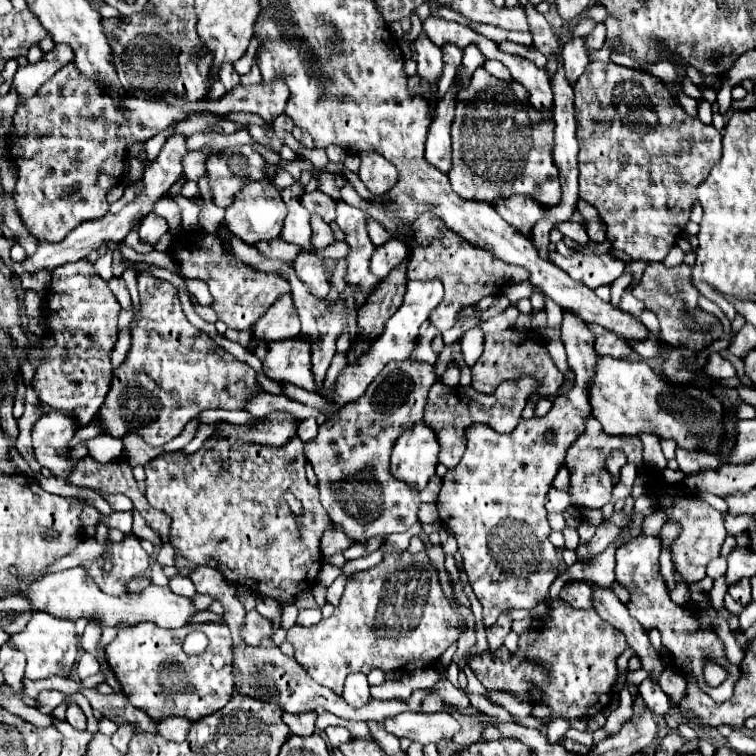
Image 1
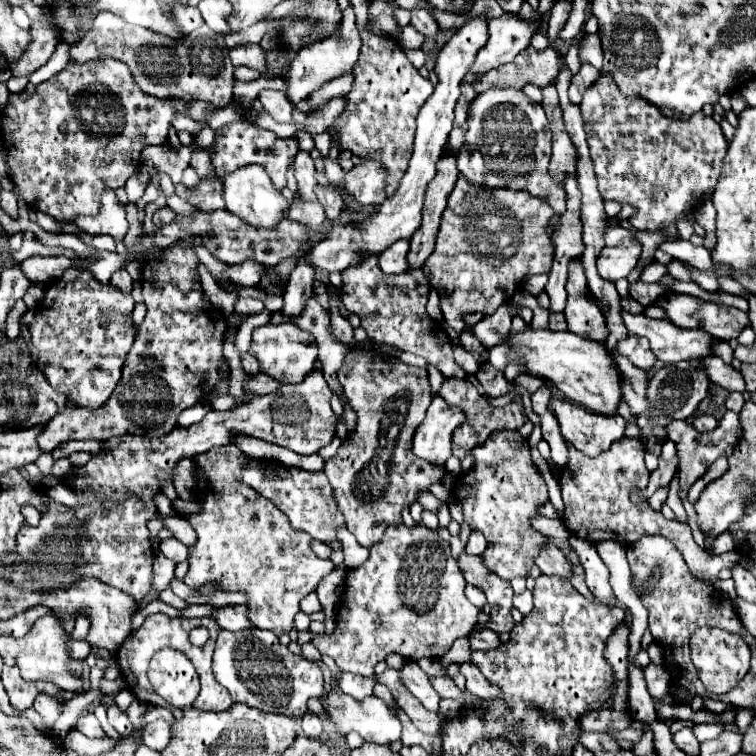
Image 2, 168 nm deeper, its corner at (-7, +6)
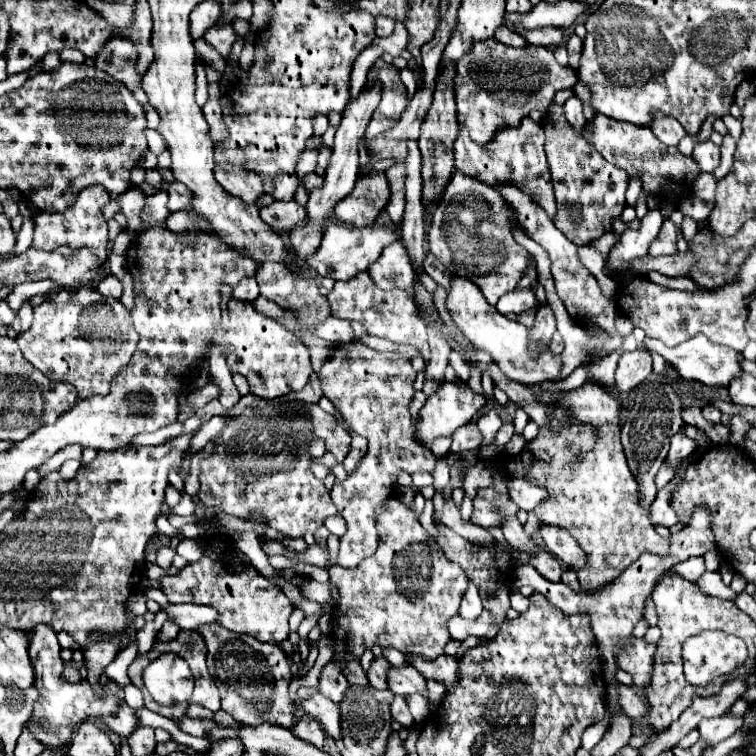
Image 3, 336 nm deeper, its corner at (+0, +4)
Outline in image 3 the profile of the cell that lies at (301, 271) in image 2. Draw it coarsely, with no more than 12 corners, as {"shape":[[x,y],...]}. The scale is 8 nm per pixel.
{"shape":[[381,83],[345,107],[331,165],[307,201],[307,225],[289,233],[305,265],[325,221],[357,181],[357,143],[381,101]]}

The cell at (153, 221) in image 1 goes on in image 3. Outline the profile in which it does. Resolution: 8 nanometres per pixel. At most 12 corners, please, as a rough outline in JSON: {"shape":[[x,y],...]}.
{"shape":[[167,193],[151,195],[141,209],[147,223],[169,217]]}

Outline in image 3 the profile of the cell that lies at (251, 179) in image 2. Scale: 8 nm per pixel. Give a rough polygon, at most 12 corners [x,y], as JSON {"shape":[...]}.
{"shape":[[215,163],[215,179],[245,203],[263,195],[259,177],[239,165]]}

